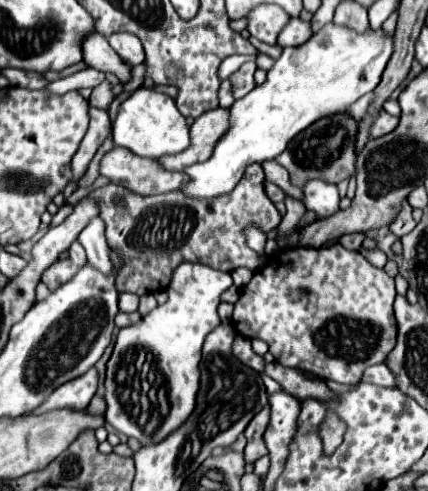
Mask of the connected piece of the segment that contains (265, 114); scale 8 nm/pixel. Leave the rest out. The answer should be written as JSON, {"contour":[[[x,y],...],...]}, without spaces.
{"contour":[[[330,22],[302,46],[284,48],[282,56],[268,70],[266,82],[232,104],[230,128],[216,144],[214,154],[206,162],[184,168],[190,182],[180,190],[196,200],[210,200],[228,194],[242,178],[246,166],[274,160],[286,144],[314,120],[348,110],[350,104],[372,92],[380,82],[394,50],[392,40],[394,38],[382,28],[368,28],[358,34],[356,30],[334,26]]]}

